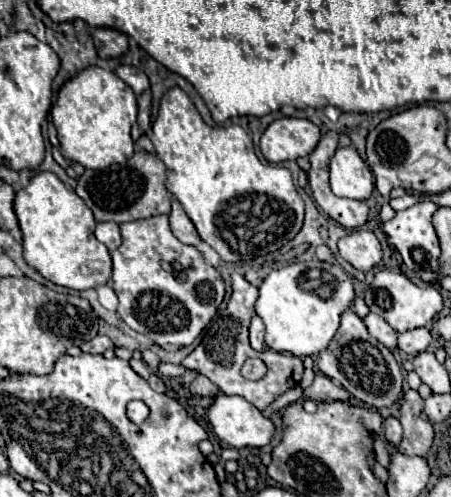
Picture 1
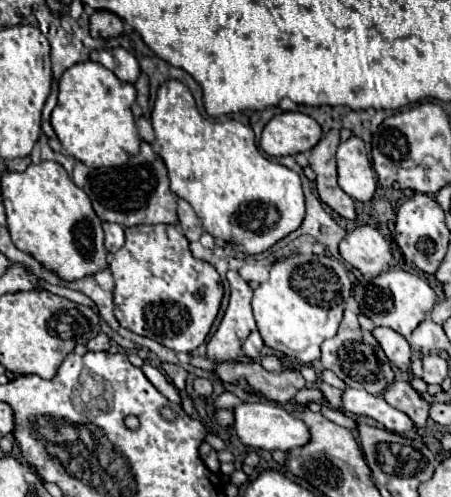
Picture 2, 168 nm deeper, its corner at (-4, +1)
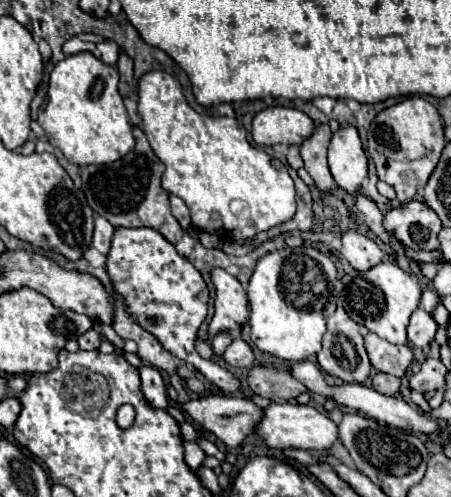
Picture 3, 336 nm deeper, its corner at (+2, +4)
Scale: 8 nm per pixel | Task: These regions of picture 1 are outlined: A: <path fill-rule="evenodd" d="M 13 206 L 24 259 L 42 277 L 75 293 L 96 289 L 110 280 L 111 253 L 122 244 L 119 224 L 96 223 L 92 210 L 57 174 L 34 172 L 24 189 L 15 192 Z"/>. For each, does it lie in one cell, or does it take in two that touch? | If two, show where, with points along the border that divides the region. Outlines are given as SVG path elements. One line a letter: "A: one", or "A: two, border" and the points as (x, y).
A: two, border (97, 223), (94, 226), (93, 233), (110, 253)

